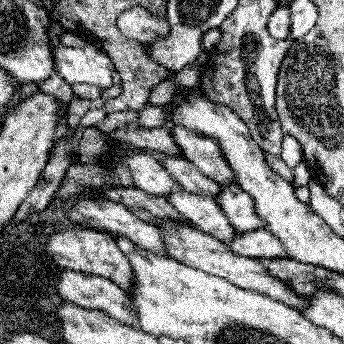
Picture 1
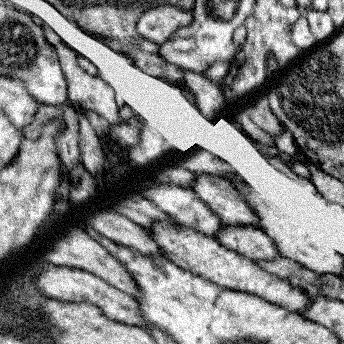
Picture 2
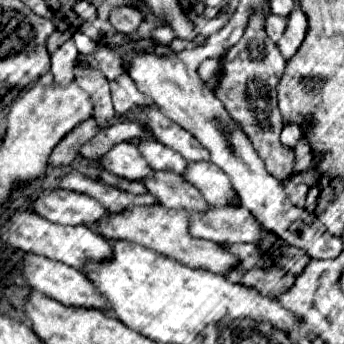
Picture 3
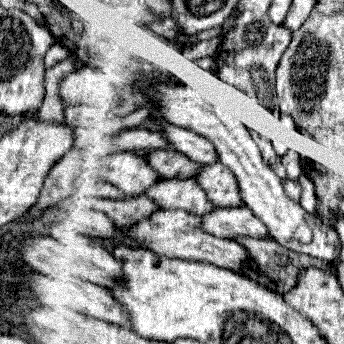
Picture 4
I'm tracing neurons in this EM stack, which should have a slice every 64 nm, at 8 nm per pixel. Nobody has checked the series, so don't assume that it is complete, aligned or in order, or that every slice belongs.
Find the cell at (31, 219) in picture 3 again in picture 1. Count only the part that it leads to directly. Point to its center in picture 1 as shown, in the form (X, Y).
(95, 253)

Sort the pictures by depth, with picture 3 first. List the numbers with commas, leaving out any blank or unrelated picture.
3, 4, 1, 2

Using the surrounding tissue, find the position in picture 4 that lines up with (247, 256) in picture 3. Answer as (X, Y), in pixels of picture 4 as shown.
(243, 247)

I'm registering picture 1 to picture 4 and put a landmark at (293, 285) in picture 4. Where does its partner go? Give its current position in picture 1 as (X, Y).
(297, 293)

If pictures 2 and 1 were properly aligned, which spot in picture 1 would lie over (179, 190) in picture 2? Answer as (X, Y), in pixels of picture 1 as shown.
(216, 210)

